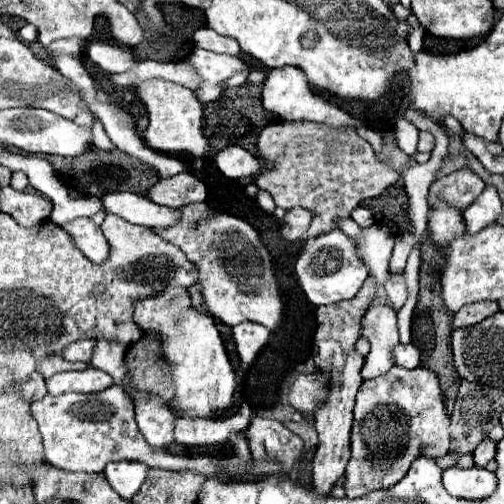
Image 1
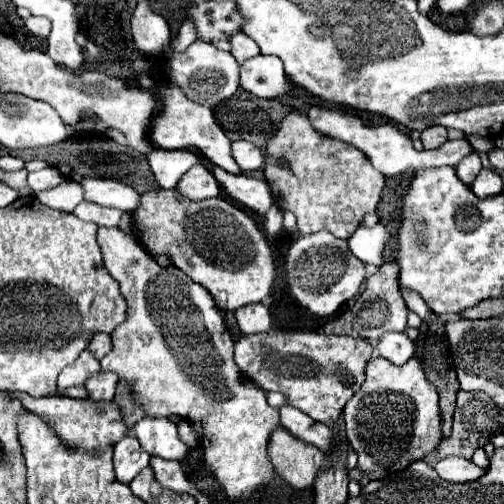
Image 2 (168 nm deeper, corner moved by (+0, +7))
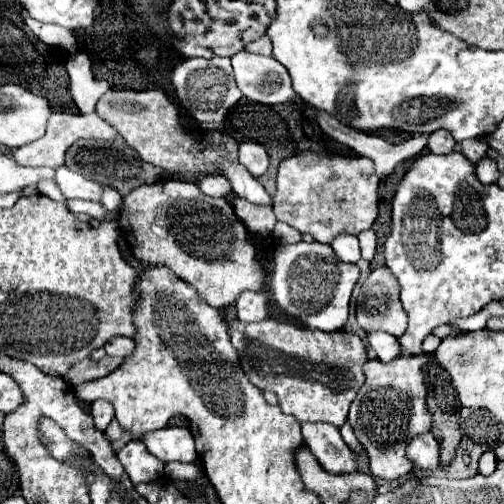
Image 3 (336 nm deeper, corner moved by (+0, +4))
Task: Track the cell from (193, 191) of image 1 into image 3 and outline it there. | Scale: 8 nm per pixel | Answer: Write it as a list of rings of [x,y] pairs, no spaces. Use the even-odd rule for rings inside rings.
[[[206,175],[198,181],[198,187],[210,197],[228,197],[234,193],[230,181],[224,175]]]

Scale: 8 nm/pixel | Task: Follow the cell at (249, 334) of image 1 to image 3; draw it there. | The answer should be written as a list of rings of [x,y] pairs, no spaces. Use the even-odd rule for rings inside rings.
[[[242,291],[236,299],[238,319],[246,323],[262,321],[268,317],[268,305],[264,291]]]

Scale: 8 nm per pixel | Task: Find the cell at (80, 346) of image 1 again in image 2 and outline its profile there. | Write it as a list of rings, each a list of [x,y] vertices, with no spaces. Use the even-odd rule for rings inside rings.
[[[96,334],[96,336],[92,336],[92,340],[88,342],[86,350],[100,360],[110,350],[110,334]]]

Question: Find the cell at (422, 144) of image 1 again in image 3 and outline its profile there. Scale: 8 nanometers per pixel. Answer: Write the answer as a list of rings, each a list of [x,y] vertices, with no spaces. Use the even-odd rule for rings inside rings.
[[[434,131],[428,137],[428,149],[432,153],[452,153],[454,145],[456,145],[456,141],[448,131]]]

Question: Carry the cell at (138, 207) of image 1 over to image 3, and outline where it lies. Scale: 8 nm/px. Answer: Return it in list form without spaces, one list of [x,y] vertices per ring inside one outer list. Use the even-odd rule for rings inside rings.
[[[60,167],[56,171],[56,185],[60,187],[60,191],[66,199],[100,201],[100,195],[102,195],[102,185],[100,183],[90,181],[90,179],[82,177],[80,173],[68,169],[68,167]]]

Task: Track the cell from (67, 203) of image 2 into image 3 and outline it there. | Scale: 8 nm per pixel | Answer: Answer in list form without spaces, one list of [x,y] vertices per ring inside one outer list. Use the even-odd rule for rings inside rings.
[[[70,199],[68,201],[68,209],[72,213],[86,213],[92,219],[106,219],[110,213],[106,207],[102,207],[102,203],[94,203],[94,201],[76,201]]]

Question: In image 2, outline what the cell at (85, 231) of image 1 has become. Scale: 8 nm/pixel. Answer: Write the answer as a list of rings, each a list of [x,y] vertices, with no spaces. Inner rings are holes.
[[[98,228],[98,246],[102,252],[104,268],[120,282],[120,290],[128,302],[128,320],[120,324],[112,334],[112,348],[100,360],[102,370],[116,372],[120,380],[130,382],[134,400],[144,406],[150,416],[180,416],[186,420],[202,422],[204,426],[204,458],[224,492],[230,498],[250,498],[264,482],[276,476],[268,456],[266,444],[274,426],[280,424],[278,408],[266,404],[266,394],[256,384],[244,384],[240,370],[234,364],[234,342],[226,330],[224,318],[216,308],[212,296],[194,284],[176,266],[158,266],[134,240],[118,228]]]

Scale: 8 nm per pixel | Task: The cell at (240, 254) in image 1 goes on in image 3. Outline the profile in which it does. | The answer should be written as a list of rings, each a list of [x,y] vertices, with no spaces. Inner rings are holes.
[[[170,179],[136,187],[124,197],[118,227],[138,261],[148,267],[168,267],[216,309],[234,303],[242,291],[260,291],[264,285],[264,271],[256,261],[256,249],[234,207],[226,199],[204,195],[196,183]]]

